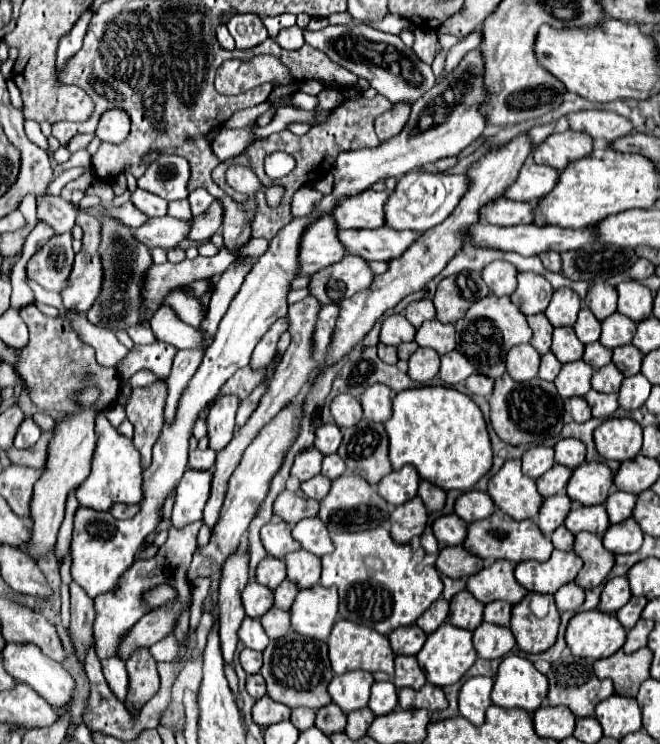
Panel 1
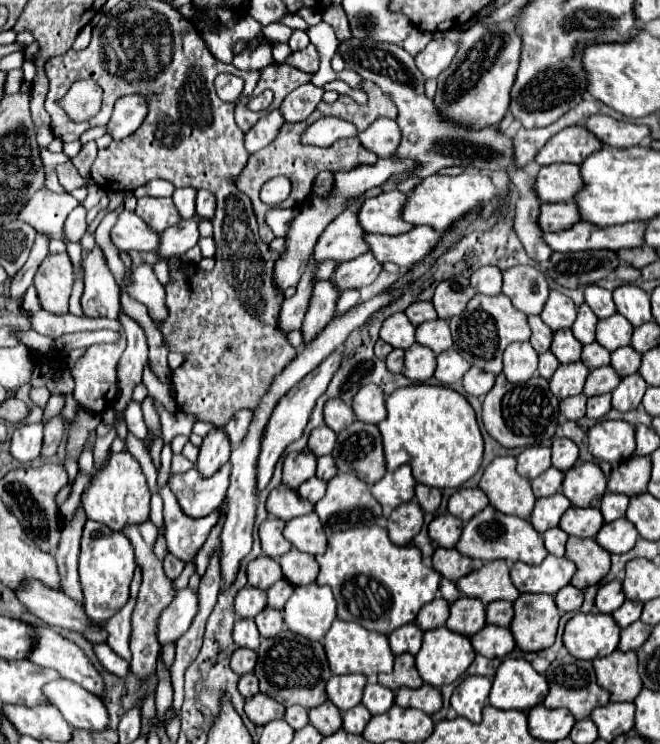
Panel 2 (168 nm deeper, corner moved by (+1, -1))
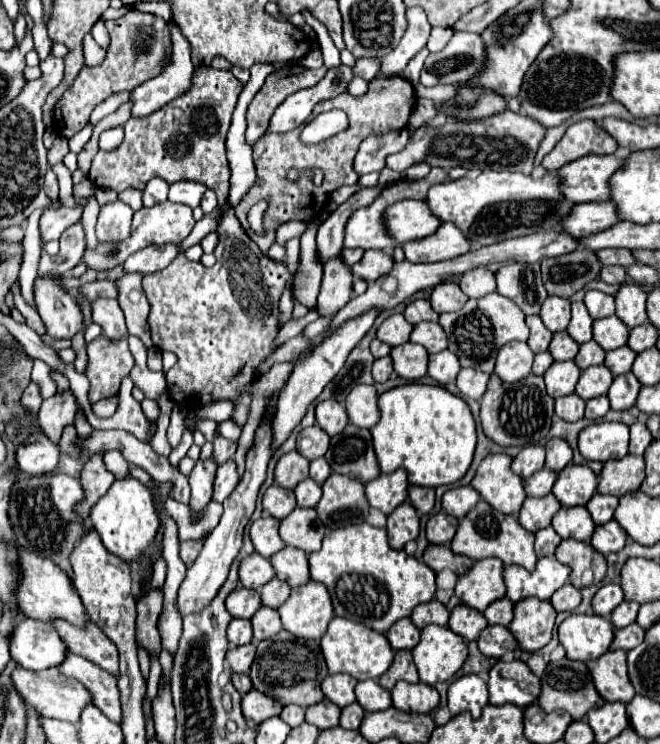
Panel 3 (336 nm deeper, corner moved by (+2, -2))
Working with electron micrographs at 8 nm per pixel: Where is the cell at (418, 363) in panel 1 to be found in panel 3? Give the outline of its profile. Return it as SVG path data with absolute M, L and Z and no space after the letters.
M414 343L398 345L392 349L390 357L394 361L394 371L408 381L416 381L424 377L428 371L428 351L424 351L424 347L420 345Z

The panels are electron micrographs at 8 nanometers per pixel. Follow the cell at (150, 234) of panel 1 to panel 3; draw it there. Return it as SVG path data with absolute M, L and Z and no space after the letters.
M114 201L100 209L96 235L100 243L122 243L130 235L130 223L132 223L132 209L122 203Z

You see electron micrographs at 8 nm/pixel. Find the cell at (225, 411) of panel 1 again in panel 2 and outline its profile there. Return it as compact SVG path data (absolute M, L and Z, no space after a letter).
M221 428L209 432L209 436L203 438L201 452L197 458L199 476L211 478L229 460L229 454L231 454L231 444L227 434Z

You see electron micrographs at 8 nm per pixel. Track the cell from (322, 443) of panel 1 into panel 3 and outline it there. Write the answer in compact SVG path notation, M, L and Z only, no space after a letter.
M318 425L302 429L296 441L296 449L310 461L322 457L328 451L328 445L330 445L330 437Z

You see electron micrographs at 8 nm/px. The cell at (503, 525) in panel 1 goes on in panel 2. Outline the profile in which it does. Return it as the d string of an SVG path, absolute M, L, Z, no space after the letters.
M485 506L479 514L475 514L467 526L463 528L463 534L455 546L461 554L469 558L479 558L479 560L511 560L511 562L525 562L531 566L537 566L543 562L547 556L547 550L541 542L541 534L531 526L529 520L523 520L519 516L507 516L495 510L493 506Z

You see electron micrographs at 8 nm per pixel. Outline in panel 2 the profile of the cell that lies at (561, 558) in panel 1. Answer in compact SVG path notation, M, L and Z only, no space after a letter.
M547 556L539 566L529 566L523 562L513 564L511 568L511 580L519 592L545 592L545 594L557 594L565 584L571 582L575 574L573 562L567 558Z

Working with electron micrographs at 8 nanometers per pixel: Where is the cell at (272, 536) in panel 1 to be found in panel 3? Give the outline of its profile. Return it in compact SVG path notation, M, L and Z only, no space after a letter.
M260 517L252 523L250 537L252 537L256 551L262 557L272 557L274 553L286 547L278 535L278 527L280 527L280 521L274 517Z

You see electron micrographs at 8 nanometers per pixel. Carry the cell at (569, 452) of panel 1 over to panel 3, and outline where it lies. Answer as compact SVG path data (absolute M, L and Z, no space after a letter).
M550 439L546 443L546 467L560 473L572 461L572 449L564 439Z

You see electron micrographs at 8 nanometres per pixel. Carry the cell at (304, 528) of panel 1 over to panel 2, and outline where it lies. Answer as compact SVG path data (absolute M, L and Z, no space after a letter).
M315 512L297 516L285 524L283 536L301 552L321 554L327 550L327 536Z

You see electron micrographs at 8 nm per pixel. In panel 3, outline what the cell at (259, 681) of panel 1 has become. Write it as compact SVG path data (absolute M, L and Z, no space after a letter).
M234 673L234 675L232 675L232 683L234 683L234 687L238 689L240 695L246 695L246 693L252 689L252 681L250 681L248 675L238 675L238 673Z

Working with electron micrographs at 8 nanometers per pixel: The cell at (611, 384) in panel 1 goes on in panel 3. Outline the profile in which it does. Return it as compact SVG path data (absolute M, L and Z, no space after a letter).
M604 365L588 367L580 375L580 381L576 385L576 393L582 399L588 401L588 399L606 395L608 393L608 387L612 385L612 381L614 381L614 375L608 371L608 367L604 367Z

